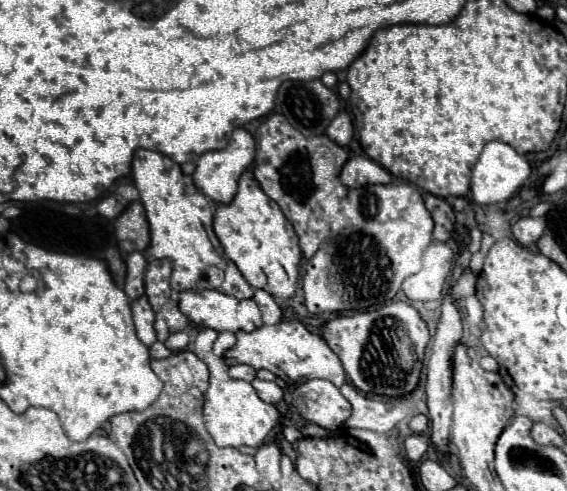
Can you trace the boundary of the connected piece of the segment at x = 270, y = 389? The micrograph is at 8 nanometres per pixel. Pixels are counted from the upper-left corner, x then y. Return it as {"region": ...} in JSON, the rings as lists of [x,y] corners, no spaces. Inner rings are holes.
{"region":[[[255,379],[251,383],[257,391],[257,395],[265,401],[265,403],[279,403],[283,399],[283,391],[277,383],[271,383],[271,381],[261,381],[261,379]]]}

